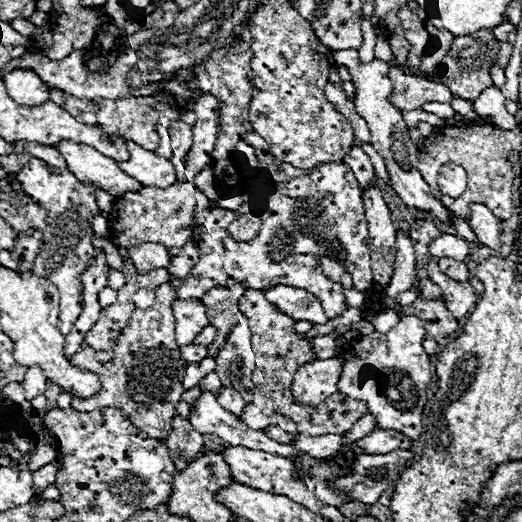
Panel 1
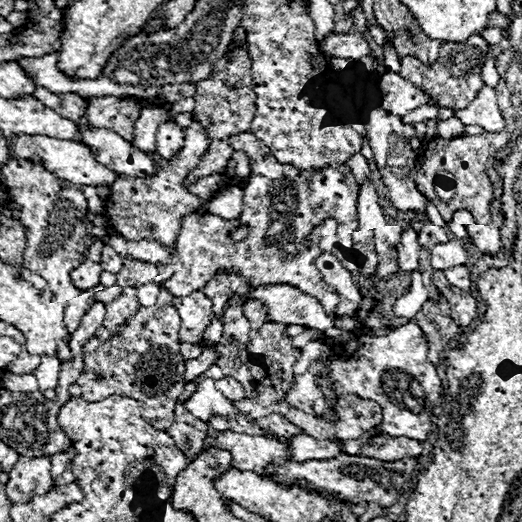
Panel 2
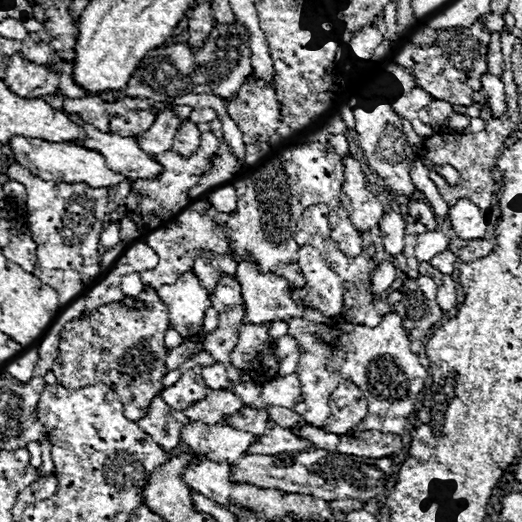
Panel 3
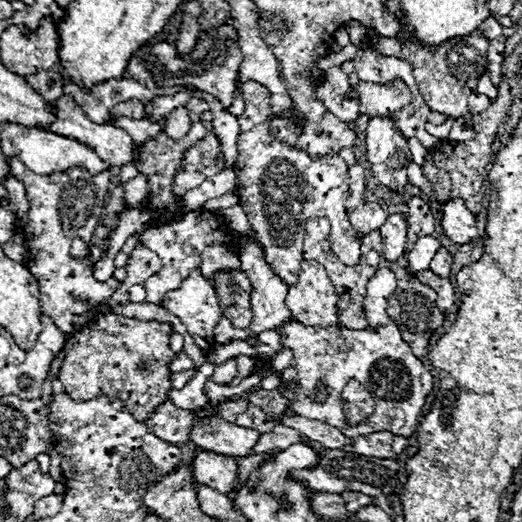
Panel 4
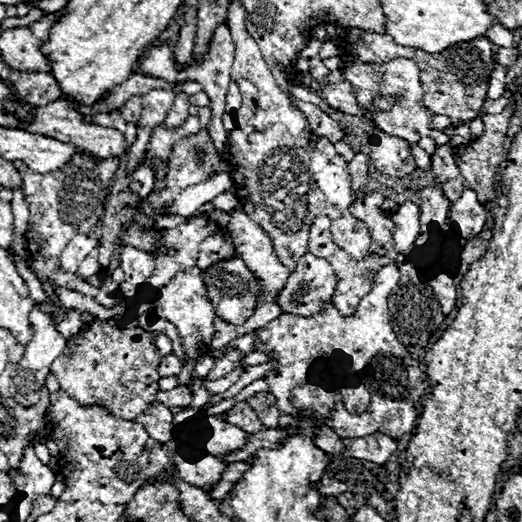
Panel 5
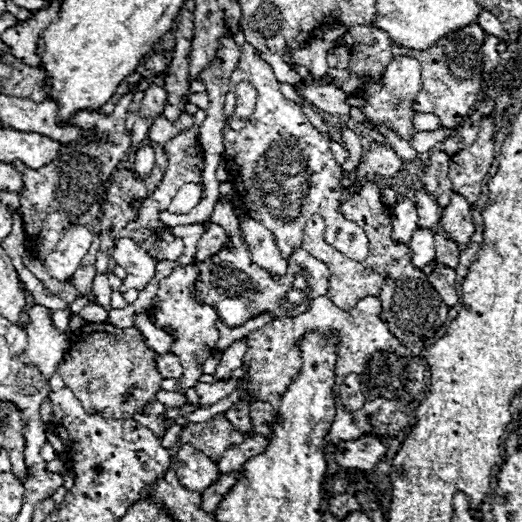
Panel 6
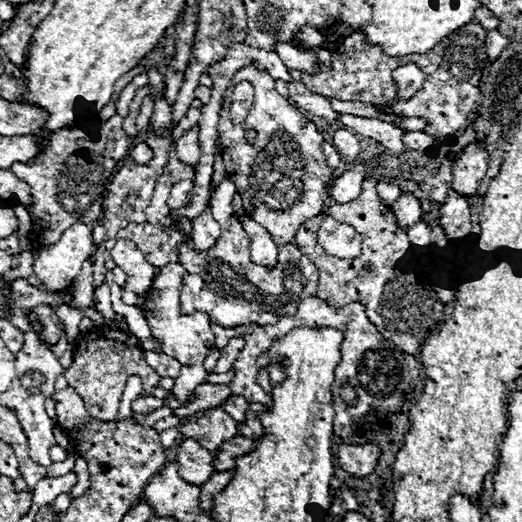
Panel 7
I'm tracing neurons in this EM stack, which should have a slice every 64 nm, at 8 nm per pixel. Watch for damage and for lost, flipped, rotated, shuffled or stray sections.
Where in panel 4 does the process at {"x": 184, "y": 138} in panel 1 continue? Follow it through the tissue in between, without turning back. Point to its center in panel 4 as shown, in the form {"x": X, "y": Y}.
{"x": 178, "y": 125}

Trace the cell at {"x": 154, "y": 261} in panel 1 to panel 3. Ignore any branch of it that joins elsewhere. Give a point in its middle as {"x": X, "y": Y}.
{"x": 272, "y": 185}

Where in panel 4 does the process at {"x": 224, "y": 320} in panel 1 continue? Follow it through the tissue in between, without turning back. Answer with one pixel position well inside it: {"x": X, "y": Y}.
{"x": 216, "y": 259}

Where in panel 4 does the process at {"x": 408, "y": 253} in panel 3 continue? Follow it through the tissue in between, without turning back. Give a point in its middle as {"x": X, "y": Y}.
{"x": 421, "y": 222}

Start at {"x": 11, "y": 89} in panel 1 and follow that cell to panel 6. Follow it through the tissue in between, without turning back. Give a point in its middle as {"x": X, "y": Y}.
{"x": 23, "y": 40}

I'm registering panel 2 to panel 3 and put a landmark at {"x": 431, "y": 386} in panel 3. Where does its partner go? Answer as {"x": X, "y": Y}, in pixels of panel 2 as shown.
{"x": 447, "y": 394}

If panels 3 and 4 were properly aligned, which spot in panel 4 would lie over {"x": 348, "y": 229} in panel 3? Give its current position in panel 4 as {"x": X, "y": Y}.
{"x": 350, "y": 242}

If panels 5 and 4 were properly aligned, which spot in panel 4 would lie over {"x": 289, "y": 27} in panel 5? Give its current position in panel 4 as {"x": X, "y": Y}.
{"x": 308, "y": 31}

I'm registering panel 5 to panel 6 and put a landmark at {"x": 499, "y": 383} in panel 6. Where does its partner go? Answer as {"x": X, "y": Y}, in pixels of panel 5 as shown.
{"x": 495, "y": 386}

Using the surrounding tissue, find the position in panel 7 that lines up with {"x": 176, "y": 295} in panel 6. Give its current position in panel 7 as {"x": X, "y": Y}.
{"x": 173, "y": 297}

